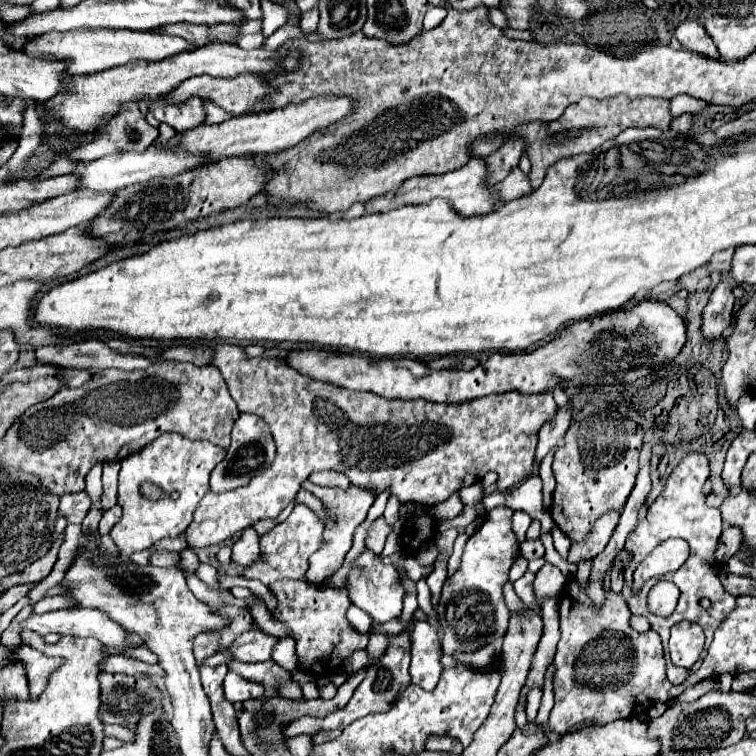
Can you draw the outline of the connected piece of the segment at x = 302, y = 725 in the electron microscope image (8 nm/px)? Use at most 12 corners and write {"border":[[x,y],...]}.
{"border":[[410,629],[390,635],[372,689],[324,719],[300,717],[288,737],[344,729],[392,707],[410,685]]}

